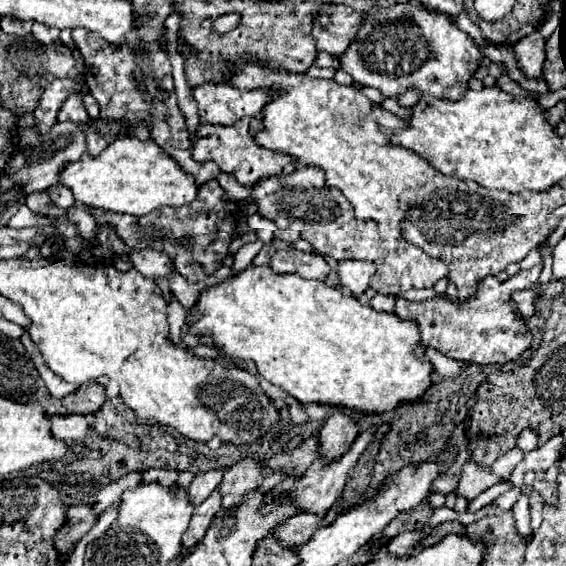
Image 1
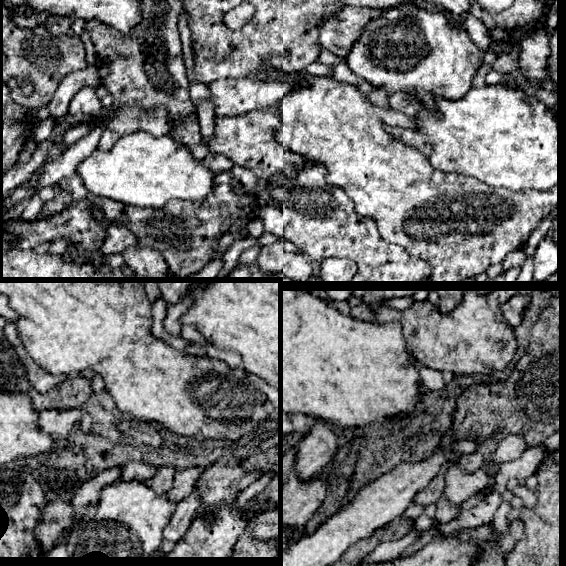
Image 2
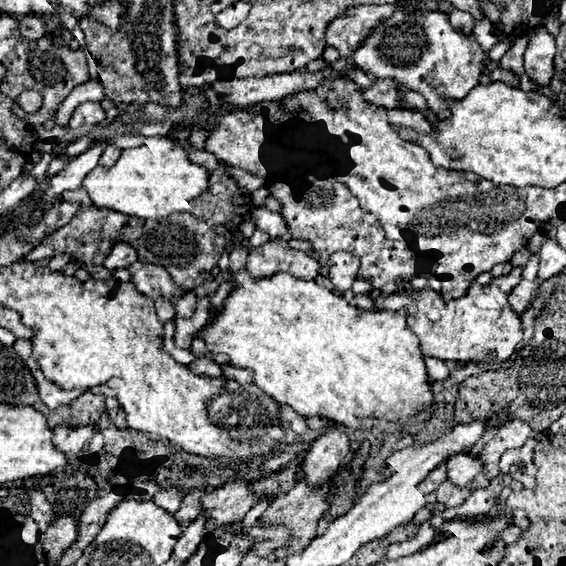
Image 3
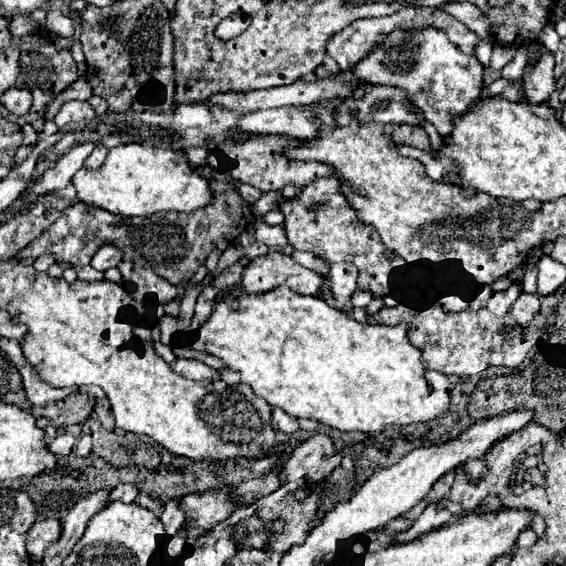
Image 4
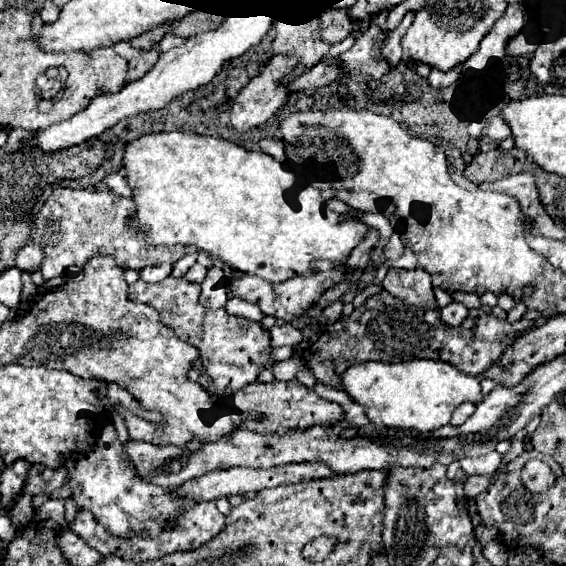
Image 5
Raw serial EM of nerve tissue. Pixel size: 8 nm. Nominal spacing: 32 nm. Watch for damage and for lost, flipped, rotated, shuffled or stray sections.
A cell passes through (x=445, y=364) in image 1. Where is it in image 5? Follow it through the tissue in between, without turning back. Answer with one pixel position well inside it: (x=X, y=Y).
(x=115, y=181)

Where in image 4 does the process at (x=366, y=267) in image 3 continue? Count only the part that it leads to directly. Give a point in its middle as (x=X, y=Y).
(x=320, y=220)

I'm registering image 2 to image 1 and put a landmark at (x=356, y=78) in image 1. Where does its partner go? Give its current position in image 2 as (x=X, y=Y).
(x=358, y=74)

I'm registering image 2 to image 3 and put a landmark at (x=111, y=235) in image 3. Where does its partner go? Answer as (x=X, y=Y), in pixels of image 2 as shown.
(x=107, y=222)

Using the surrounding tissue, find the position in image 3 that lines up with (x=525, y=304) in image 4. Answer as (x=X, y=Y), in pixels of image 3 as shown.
(x=526, y=292)

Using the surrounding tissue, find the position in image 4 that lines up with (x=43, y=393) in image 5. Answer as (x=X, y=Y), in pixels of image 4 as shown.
(x=514, y=174)

